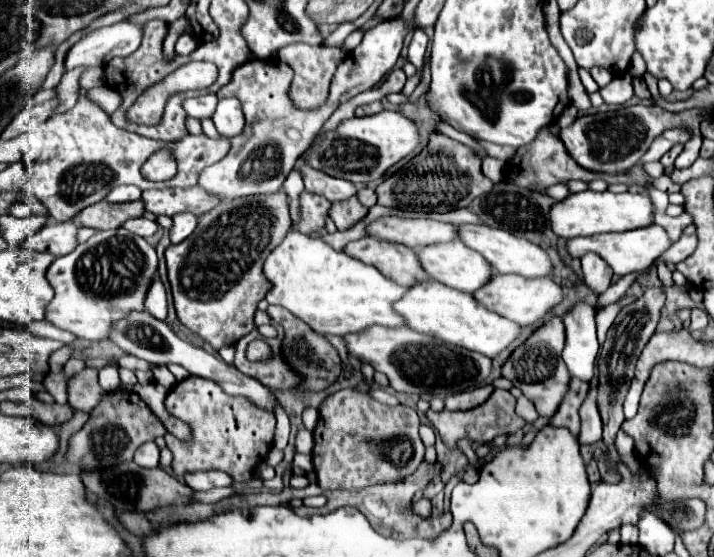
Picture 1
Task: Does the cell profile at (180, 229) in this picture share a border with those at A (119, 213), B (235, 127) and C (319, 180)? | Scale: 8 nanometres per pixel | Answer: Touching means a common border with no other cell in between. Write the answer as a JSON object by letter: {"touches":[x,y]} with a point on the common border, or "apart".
{"A":"apart","B":"apart","C":"apart"}

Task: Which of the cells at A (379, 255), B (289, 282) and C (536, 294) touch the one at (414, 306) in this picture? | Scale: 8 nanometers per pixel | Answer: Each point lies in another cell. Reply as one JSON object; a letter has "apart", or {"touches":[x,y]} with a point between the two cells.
{"A":{"touches":[420,282]},"B":{"touches":[396,310]},"C":{"touches":[495,311]}}

